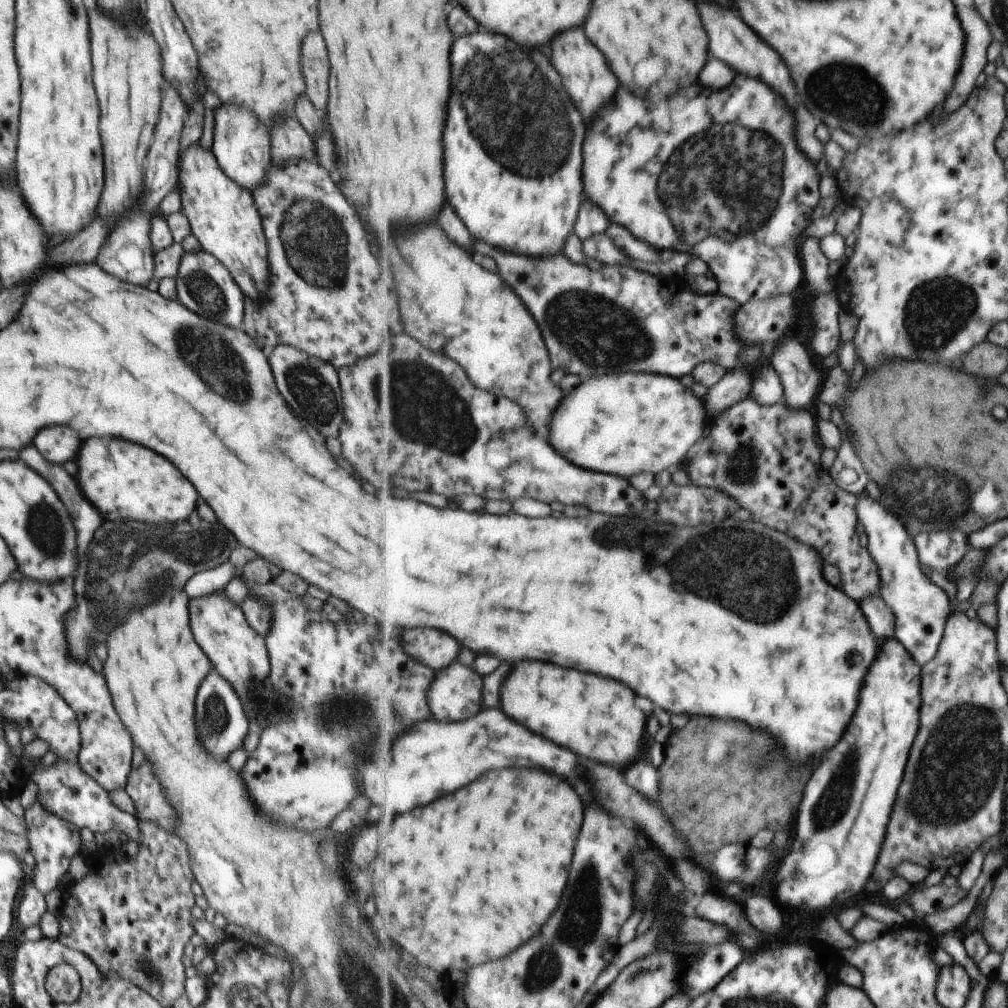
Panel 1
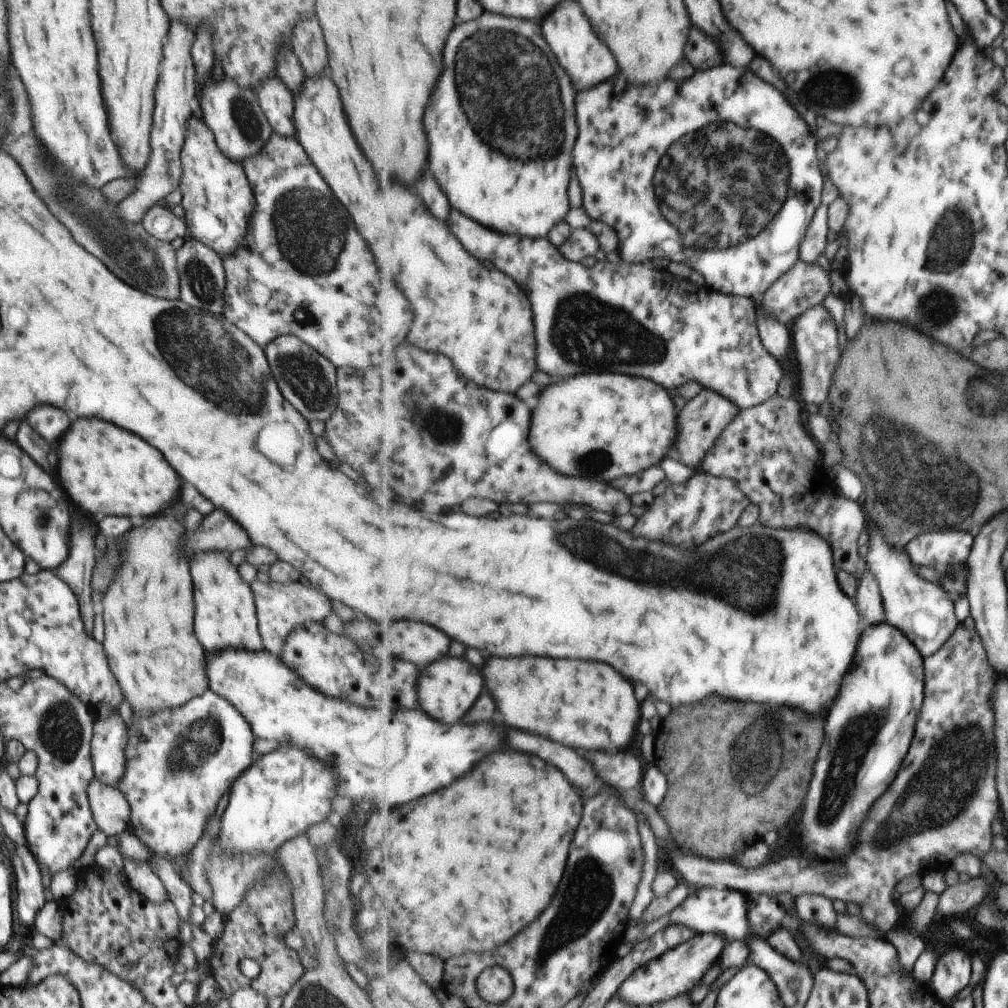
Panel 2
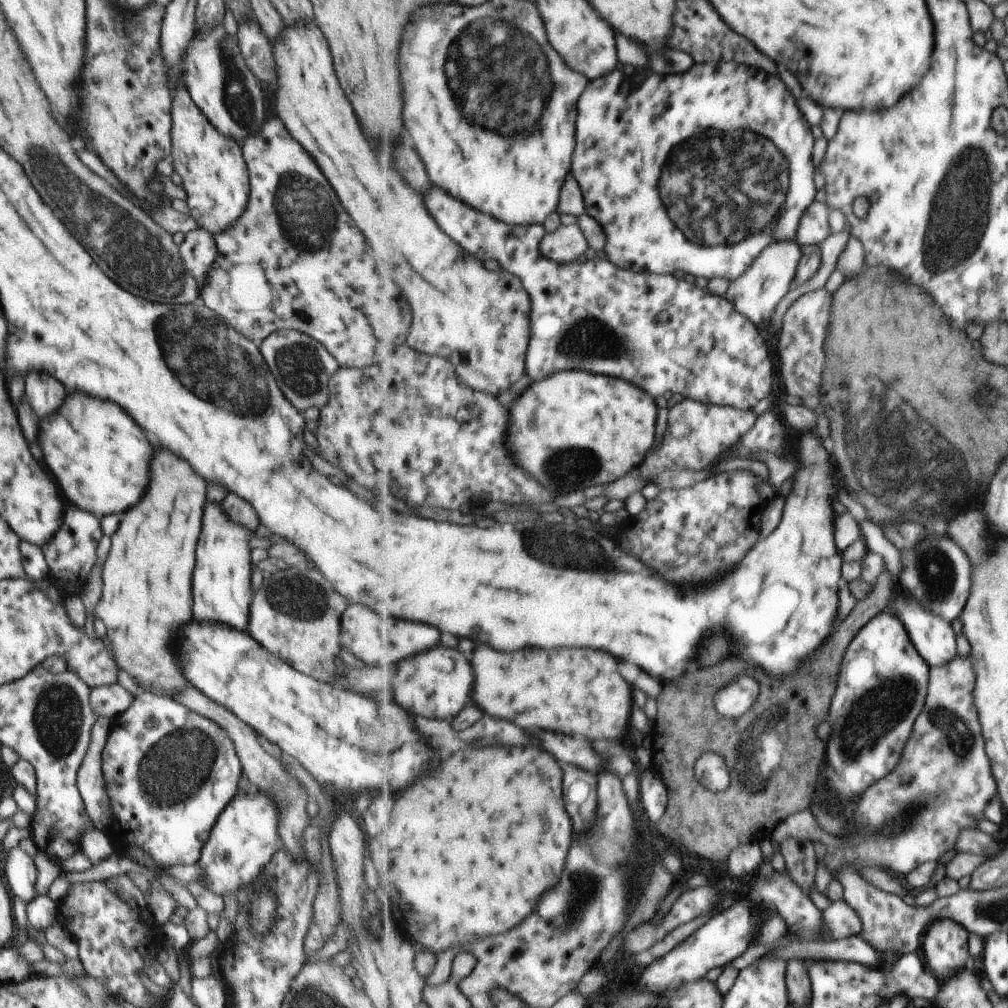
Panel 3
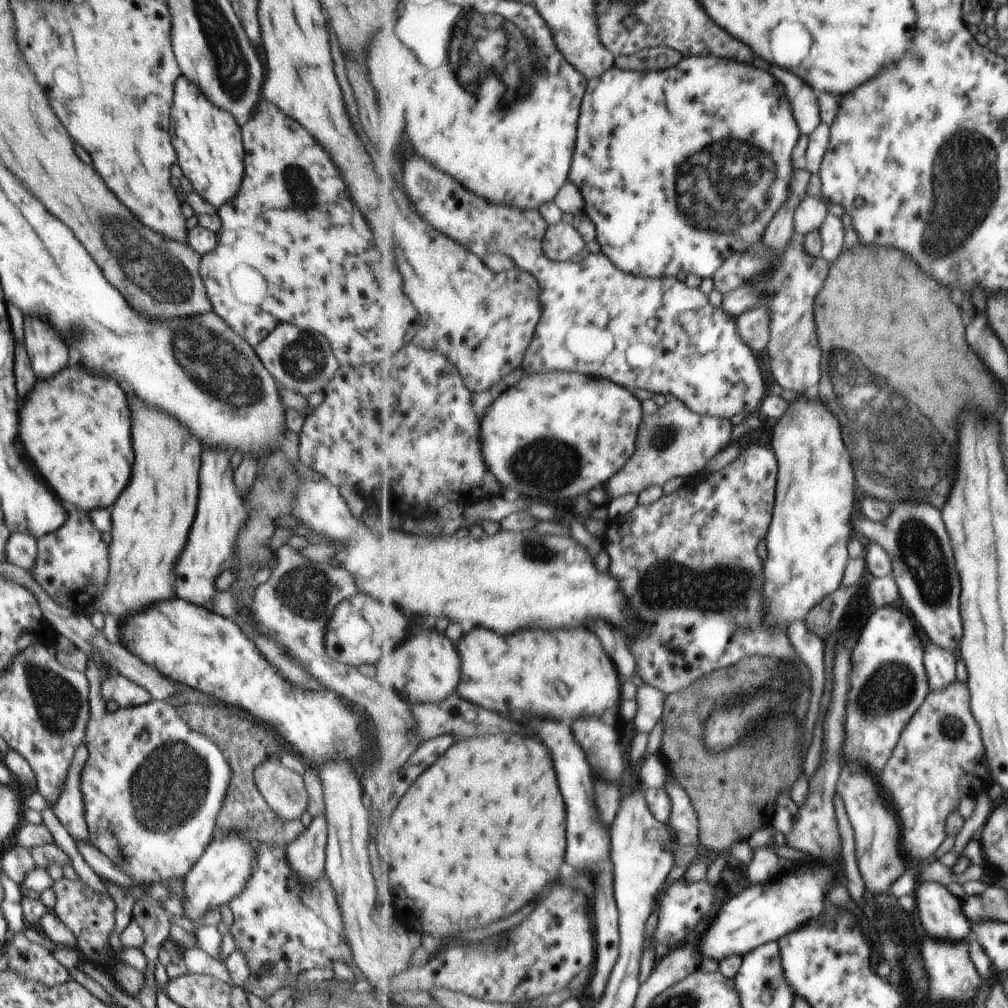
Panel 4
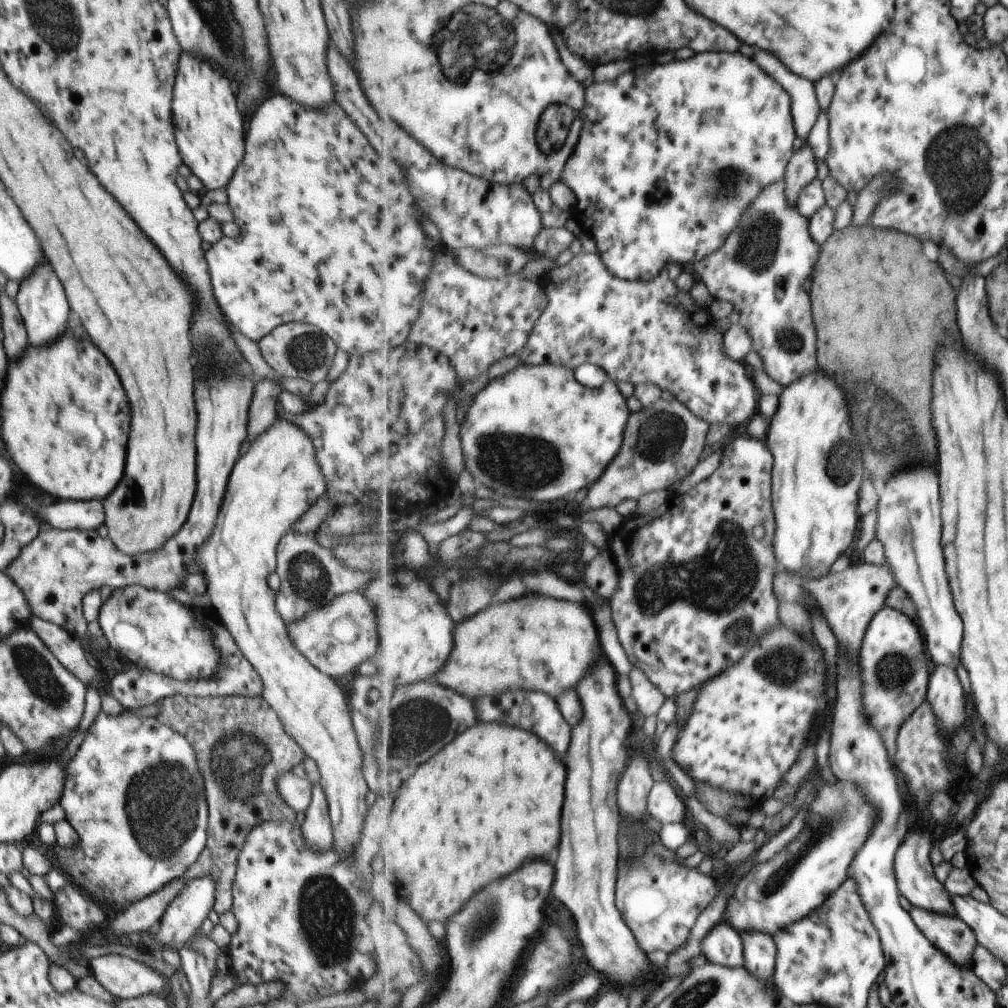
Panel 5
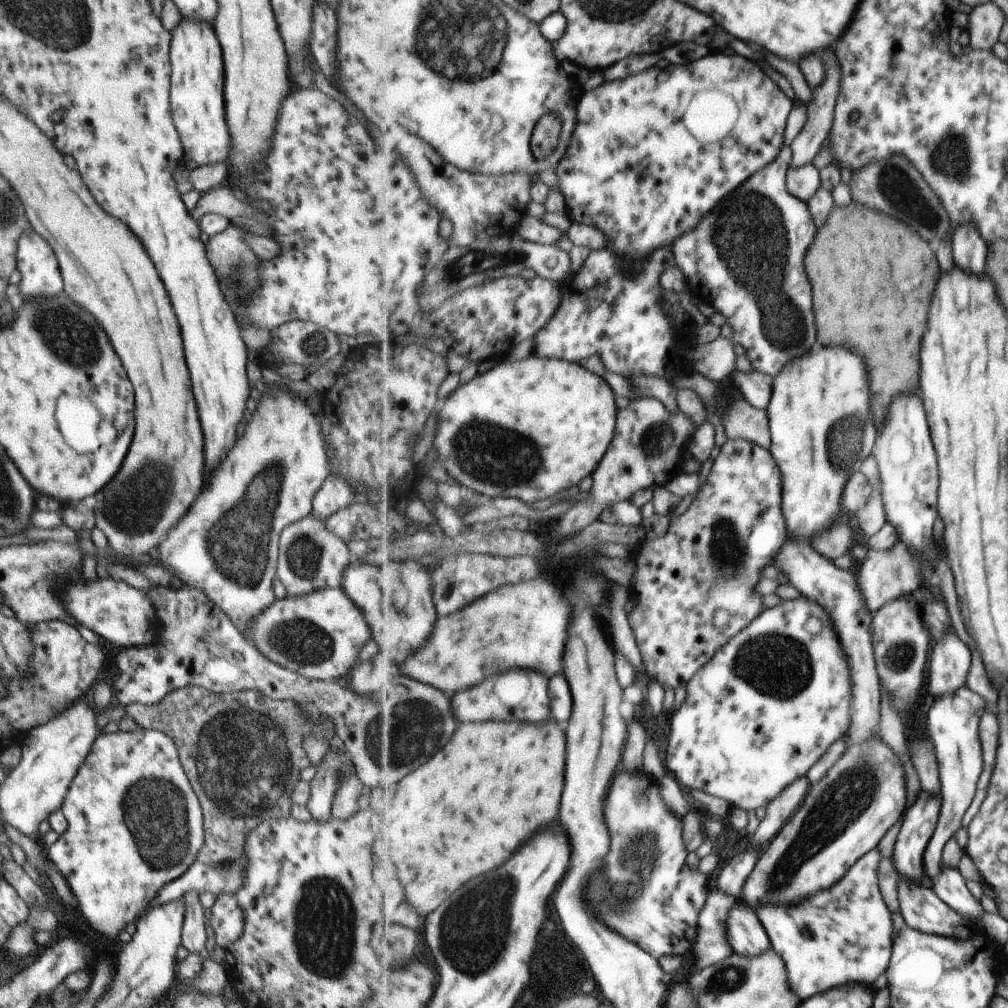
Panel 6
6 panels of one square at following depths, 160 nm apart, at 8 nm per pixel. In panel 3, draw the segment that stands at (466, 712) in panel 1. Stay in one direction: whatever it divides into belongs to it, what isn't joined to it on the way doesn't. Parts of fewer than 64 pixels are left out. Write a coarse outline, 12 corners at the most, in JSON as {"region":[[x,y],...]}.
{"region":[[439,646],[395,663],[395,702],[453,720],[471,700],[465,654]]}

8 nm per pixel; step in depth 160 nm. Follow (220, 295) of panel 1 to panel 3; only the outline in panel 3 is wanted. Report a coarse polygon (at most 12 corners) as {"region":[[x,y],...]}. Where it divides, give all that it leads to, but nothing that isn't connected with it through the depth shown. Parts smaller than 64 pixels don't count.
{"region":[[199,227],[178,244],[198,291],[214,264],[213,235]]}

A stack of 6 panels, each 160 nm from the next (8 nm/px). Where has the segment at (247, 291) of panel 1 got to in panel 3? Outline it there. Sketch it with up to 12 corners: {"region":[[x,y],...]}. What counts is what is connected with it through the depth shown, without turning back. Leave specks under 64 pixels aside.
{"region":[[184,85],[170,102],[169,163],[196,226],[215,236],[244,209],[239,142]]}

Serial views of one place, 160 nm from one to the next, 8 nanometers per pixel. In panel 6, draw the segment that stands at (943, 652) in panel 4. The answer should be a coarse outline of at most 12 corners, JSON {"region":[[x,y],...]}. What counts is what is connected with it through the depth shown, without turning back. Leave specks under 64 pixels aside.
{"region":[[933,698],[927,728],[942,782],[940,819],[924,854],[939,879],[984,771],[985,698]]}

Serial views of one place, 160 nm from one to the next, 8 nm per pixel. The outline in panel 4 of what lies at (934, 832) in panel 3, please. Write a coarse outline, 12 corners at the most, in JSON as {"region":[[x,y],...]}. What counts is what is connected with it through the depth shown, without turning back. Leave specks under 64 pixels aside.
{"region":[[967,684],[931,690],[881,776],[911,864],[993,784]]}

